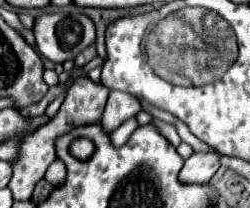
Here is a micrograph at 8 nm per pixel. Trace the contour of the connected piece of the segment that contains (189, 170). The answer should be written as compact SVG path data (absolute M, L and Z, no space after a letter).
M194 153L190 159L186 159L180 179L182 183L208 183L218 167L220 163L214 153Z

